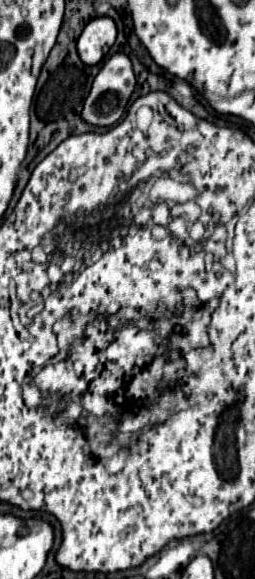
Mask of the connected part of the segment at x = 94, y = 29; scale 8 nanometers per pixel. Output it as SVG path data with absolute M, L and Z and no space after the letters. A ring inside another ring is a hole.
M95 17L91 19L81 37L77 39L77 51L83 63L97 65L105 53L111 49L117 37L117 27L111 17Z

